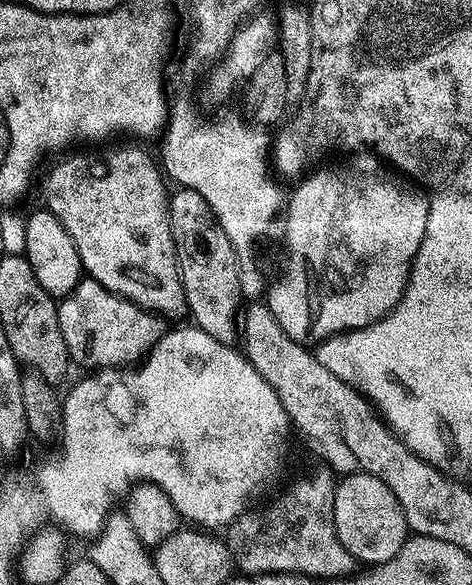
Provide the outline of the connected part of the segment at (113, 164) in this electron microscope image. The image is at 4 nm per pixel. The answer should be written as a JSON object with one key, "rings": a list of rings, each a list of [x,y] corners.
{"rings":[[[114,145],[111,149],[98,149],[95,153],[74,153],[71,157],[64,158],[59,165],[52,166],[50,174],[42,181],[42,197],[46,200],[43,201],[44,208],[52,215],[56,215],[56,219],[60,219],[60,223],[64,223],[64,231],[68,231],[68,235],[72,235],[72,243],[76,243],[76,251],[80,251],[82,267],[88,274],[89,280],[98,281],[108,291],[117,293],[119,297],[127,297],[143,308],[164,315],[171,315],[170,313],[176,312],[178,308],[181,310],[185,306],[186,296],[182,290],[182,276],[178,270],[178,257],[174,253],[174,240],[170,230],[170,199],[168,188],[166,189],[167,182],[163,180],[163,177],[163,170],[156,164],[155,158],[153,161],[140,146]]]}

